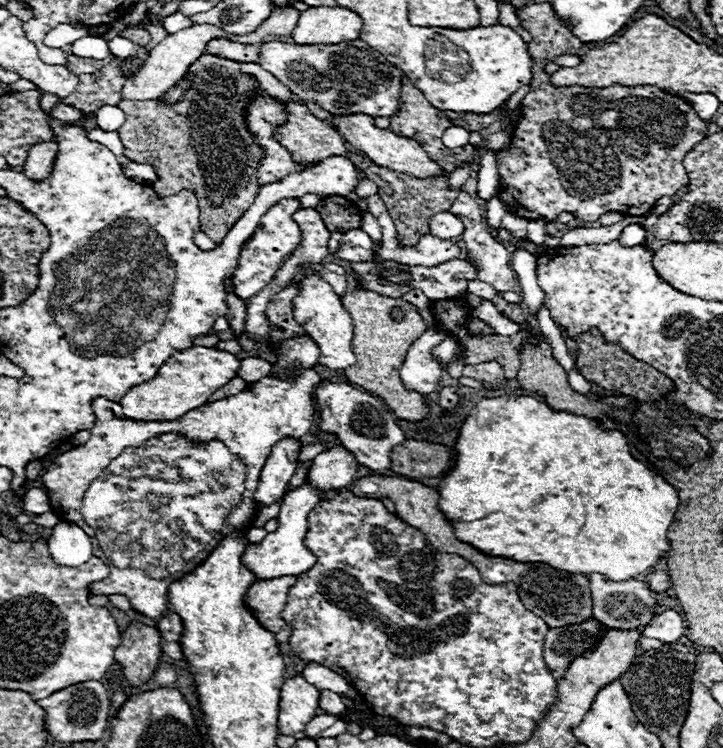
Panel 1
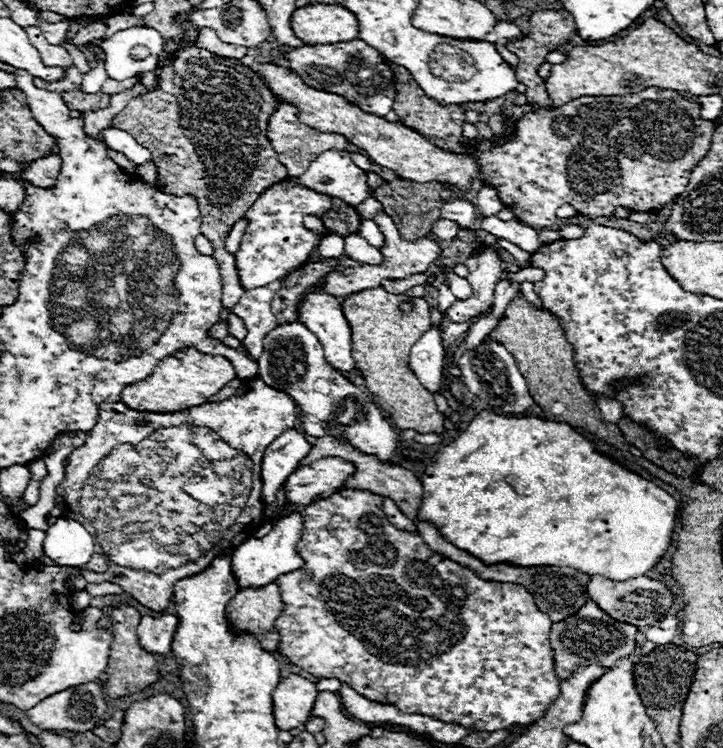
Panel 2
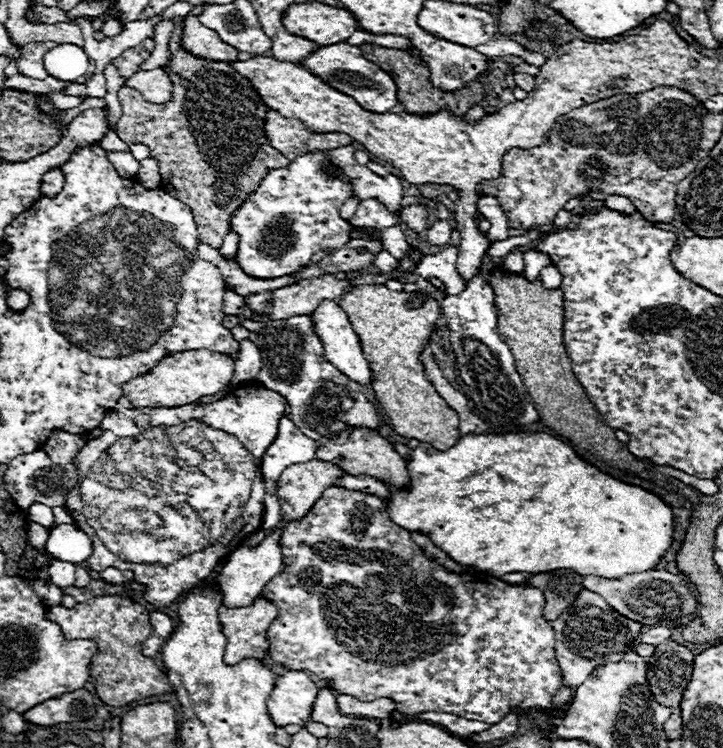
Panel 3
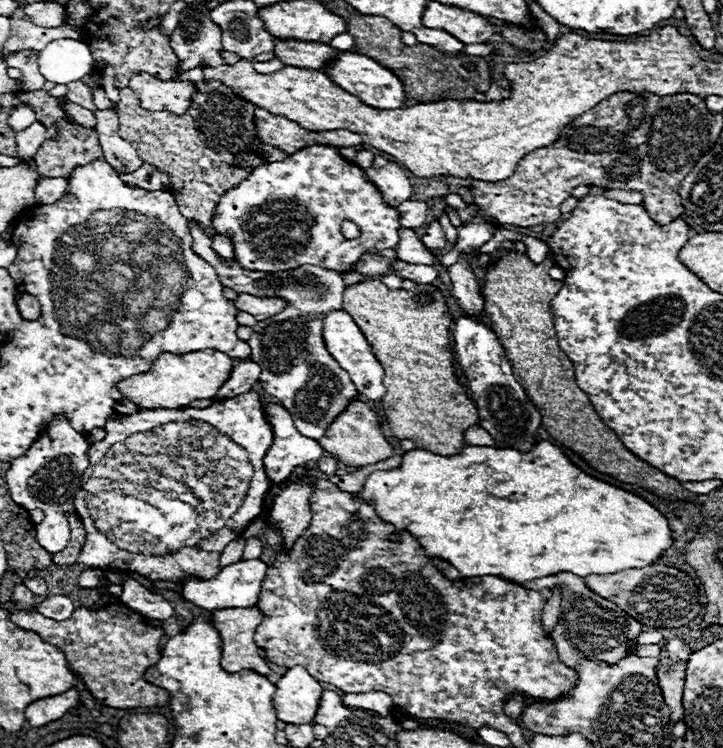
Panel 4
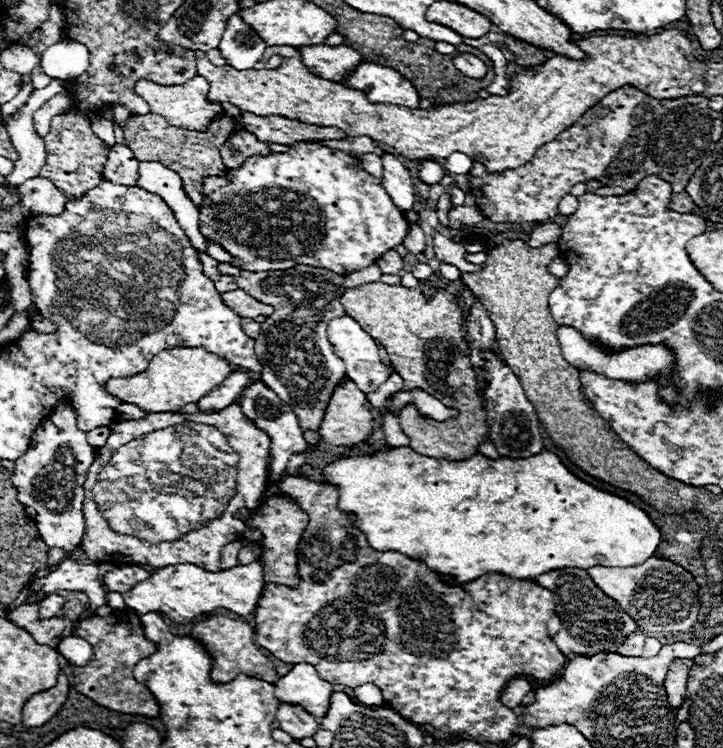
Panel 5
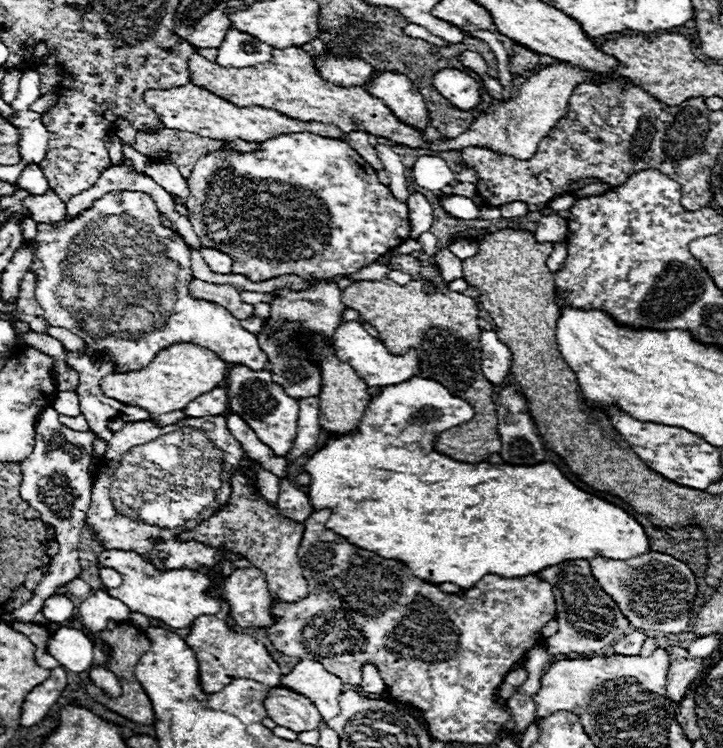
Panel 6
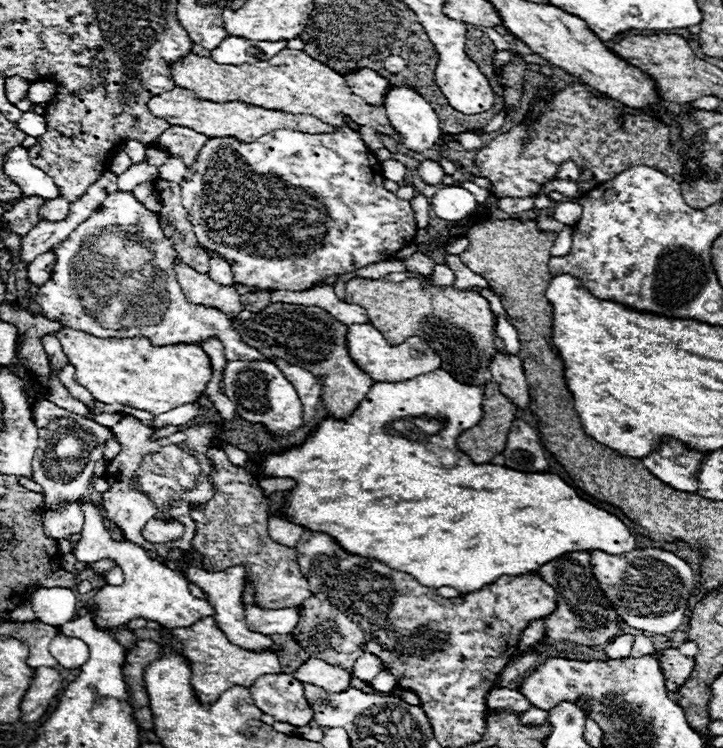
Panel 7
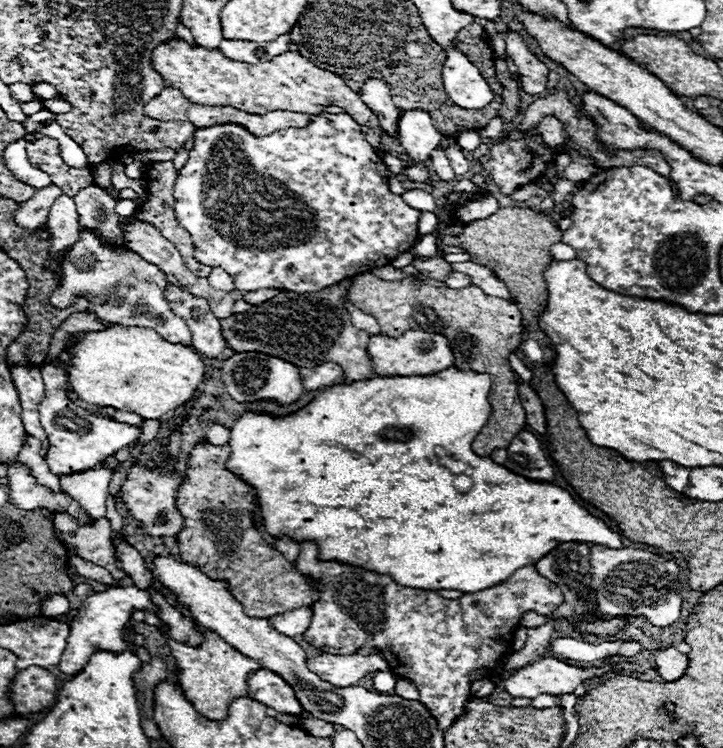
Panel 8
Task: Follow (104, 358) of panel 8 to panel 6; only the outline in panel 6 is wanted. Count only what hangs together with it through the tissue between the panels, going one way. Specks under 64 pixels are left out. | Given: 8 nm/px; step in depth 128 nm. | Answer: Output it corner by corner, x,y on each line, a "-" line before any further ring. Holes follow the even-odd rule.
48,326
46,334
50,334
50,336
52,336
52,338
56,338
56,340
60,340
60,342
62,342
62,346
64,346
64,348
68,348
68,350
80,350
80,348
84,348
84,342
82,342
78,336
74,336
72,332
68,332
66,328
-
172,344
158,352
158,356
152,360
152,364
148,364
148,368
130,374
110,374
102,378
100,388
106,396
116,398
118,402
144,408
150,414
166,414
172,410
186,408
200,394
206,394
212,388
220,386
226,376
228,364
220,360
214,352
194,344

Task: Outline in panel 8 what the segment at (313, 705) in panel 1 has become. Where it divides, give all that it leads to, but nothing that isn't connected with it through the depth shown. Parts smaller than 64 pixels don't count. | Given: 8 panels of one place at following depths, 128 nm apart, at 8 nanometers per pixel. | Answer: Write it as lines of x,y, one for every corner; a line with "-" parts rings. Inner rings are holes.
320,654
308,658
308,670
314,672
318,678
330,682
336,688
346,688
356,684
368,672
376,670
390,670
388,662
380,654
372,656
336,656
336,654

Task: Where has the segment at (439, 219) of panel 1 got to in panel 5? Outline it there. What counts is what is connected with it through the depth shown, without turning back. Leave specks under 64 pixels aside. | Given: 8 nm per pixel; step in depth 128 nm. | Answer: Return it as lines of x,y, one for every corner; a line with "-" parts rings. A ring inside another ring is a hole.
434,232
434,252
440,262
454,264
460,272
480,272
482,270
482,264
466,262
466,258
464,258
466,250
460,242
454,242
446,236
442,236
440,232

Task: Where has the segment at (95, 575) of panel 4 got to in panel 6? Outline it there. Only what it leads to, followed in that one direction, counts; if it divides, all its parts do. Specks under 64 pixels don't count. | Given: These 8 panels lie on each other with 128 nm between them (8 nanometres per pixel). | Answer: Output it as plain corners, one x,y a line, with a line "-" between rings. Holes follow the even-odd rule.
44,408
42,412
40,412
40,416
38,416
38,422
36,422
36,444
34,444
34,450
32,450
32,454
26,458
26,460
22,460
20,462
20,472
22,472
22,484
20,484
20,496
22,496
22,500
24,502
28,502
32,508
36,508
38,512
40,512
40,518
42,518
42,522
46,524
46,526
52,526
54,528
54,540
60,544
60,552
54,556
54,560
52,560
52,566
50,566
50,572
46,574
48,578
54,578
52,580
52,586
62,586
62,582
72,582
74,578
78,578
80,574
82,574
82,566
80,566
80,562
78,562
78,544
80,544
80,530
84,528
84,520
86,520
86,510
88,510
88,506
90,506
90,488
92,488
92,470
90,470
90,466
94,464
94,446
92,446
92,442
94,442
94,434
92,432
76,432
76,430
70,430
70,428
66,428
66,426
62,426
60,422
58,422
58,412
54,410
54,408
-
94,590
94,594
90,594
90,600
84,600
80,606
80,618
84,624
84,632
94,632
102,630
108,626
108,620
128,620
130,618
130,608
126,608
126,604
122,604
120,600
114,600
112,596
108,596
106,590

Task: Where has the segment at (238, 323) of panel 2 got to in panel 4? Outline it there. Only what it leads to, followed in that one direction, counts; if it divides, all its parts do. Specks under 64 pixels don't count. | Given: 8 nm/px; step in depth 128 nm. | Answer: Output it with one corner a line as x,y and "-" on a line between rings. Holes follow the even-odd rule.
190,222
190,230
194,236
194,252
198,252
200,258
204,258
210,266
214,266
214,270
218,272
218,280
222,280
222,284
230,284
230,286
236,284
236,292
238,292
240,284
242,284
242,292
244,292
244,284
272,284
276,290
276,296
290,300
288,312
278,314
270,320
258,322
252,328
254,334
260,334
260,336
250,336
248,344
252,348
252,360
262,364
262,368
264,368
260,374
260,386
268,394
276,396
280,400
280,404
292,414
292,420
294,420
300,434
314,438
314,440
320,440
326,434
328,426
348,408
348,404
352,400
358,400
358,396
360,396
360,392
352,384
350,376
338,366
338,362
326,350
326,344
322,338
324,312
332,310
332,308
342,308
342,292
346,290
342,274
334,272
334,270
326,270
326,268
314,268
314,266
302,266
302,268
296,268
294,272
246,272
236,260
222,260
212,250
210,238
202,232
202,228
198,224

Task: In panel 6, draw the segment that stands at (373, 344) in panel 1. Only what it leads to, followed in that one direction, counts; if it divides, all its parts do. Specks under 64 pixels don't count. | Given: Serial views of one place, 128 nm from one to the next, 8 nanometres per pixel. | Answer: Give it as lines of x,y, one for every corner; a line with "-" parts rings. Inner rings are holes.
388,278
386,280
360,280
360,282
354,282
352,286
348,286
346,290
342,290
342,294
344,294
342,296
344,306
356,310
362,322
370,322
380,332
380,338
382,338
382,342
384,342
384,346
388,348
390,354
402,356
410,348
414,348
418,352
418,358
422,360
422,368
420,368
418,376
440,382
452,394
470,402
470,406
474,408
474,418
470,422
454,426
450,430
444,430
436,436
434,450
442,452
444,456
450,456
452,460
460,460
460,462
482,462
482,460
486,460
488,454
500,452
502,444
500,444
500,436
498,436
498,430
496,430
498,418
496,418
496,406
494,406
494,400
492,400
494,386
484,378
484,374
480,370
478,304
470,296
452,292
444,282
434,284
434,282
424,280
424,278
422,280
412,280
406,286
398,286
396,282
392,282

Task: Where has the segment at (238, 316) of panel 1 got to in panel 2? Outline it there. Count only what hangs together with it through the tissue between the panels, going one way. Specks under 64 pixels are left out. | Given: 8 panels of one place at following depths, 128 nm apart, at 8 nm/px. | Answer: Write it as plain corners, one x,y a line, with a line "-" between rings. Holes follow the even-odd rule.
186,48
174,58
172,66
162,70
162,88
154,92
154,96
146,94
138,100
130,100
130,104
112,120
114,128
128,132
140,146
152,152
152,162
158,170
156,188
160,192
174,196
192,194
196,198
204,222
200,232
210,238
214,246
212,256
218,260
222,270
222,304
228,312
232,312
232,308
242,298
244,288
238,280
236,260
224,248
224,238
228,236
234,222
238,222
250,210
250,206
270,184
288,176
266,136
268,120
278,104
280,100
270,92
264,80
240,60
224,60
222,56
214,56
204,48

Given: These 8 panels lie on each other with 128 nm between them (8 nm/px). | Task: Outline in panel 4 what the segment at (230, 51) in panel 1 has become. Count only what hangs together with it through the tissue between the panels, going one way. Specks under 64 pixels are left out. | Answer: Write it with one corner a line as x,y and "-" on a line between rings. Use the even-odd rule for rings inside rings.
196,6
180,14
180,24
170,36
170,46
178,56
182,72
202,66
220,66
222,58
222,32
210,20
210,10

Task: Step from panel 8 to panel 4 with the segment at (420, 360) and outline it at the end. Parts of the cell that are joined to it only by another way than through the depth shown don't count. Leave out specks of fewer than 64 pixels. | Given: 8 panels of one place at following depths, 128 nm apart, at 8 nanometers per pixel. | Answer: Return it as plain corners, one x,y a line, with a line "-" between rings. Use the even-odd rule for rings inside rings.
330,310
324,316
324,328
322,328
322,338
326,342
326,348
330,350
330,356
334,356
334,360
338,360
340,368
344,368
350,374
350,380
356,384
358,392
364,394
370,400
380,400
384,396
384,370
378,364
376,356
370,350
370,344
366,342
364,334
360,332
360,328
356,326
356,322
344,312
344,310

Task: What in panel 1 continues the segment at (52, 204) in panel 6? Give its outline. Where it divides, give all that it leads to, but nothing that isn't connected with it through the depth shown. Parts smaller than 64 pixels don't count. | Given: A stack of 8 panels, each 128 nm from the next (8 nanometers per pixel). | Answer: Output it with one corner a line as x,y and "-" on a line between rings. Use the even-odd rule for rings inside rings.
56,140
50,142
42,142
42,144
34,144
34,148
30,148
26,164
24,164
24,174
28,178
46,178
54,166
54,158
58,152
58,144

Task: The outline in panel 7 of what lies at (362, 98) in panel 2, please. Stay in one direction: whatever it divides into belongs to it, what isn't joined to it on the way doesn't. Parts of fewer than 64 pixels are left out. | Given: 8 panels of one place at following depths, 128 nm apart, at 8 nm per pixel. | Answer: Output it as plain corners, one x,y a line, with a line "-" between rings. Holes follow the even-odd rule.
390,86
384,96
384,108
402,144
410,150
428,150
442,134
432,106
408,86

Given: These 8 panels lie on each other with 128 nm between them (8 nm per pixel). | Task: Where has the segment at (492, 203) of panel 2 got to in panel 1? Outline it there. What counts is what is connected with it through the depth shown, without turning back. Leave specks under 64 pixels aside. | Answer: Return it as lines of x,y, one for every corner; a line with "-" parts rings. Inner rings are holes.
486,150
478,162
478,196
490,200
498,188
498,170
496,170
496,150

